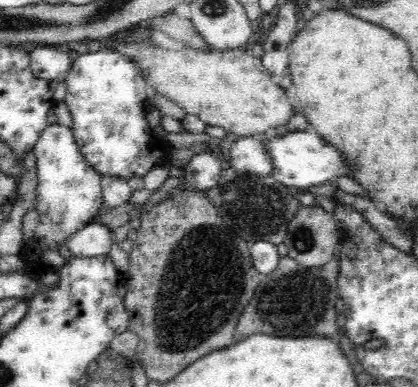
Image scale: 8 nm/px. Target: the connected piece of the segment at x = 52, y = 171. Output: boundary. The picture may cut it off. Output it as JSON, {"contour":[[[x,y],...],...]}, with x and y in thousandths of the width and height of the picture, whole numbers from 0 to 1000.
{"contour":[[[112,320],[81,372],[81,398],[89,408],[84,457],[89,535],[96,553],[96,579],[86,587],[89,618],[57,628],[50,649],[60,695],[86,695],[96,711],[127,700],[100,680],[100,649],[132,643],[136,628],[156,630],[160,618],[227,561],[232,540],[246,522],[242,455],[194,398],[170,331],[136,320]]]}

